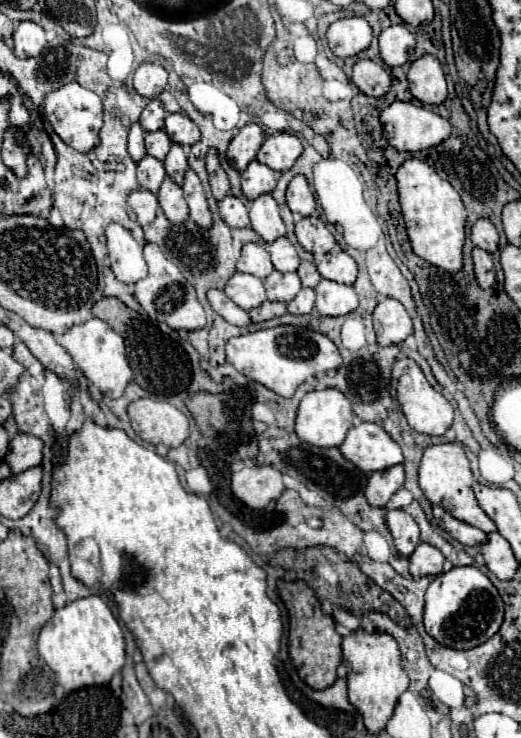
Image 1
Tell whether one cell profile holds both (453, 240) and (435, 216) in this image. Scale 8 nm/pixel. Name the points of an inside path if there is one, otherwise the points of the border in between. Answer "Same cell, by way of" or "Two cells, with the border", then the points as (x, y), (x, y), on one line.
Same cell, by way of (450, 224)

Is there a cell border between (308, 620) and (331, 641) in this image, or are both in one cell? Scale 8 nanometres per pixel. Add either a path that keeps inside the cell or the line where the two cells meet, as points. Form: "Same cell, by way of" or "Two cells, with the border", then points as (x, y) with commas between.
Same cell, by way of (313, 638)

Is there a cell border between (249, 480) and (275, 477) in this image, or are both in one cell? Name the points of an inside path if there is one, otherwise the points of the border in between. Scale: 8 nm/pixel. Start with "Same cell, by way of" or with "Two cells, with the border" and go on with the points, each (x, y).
Same cell, by way of (262, 477)

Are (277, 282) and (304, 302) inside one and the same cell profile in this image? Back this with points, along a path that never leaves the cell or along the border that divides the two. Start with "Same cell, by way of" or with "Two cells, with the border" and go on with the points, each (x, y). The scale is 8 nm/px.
Two cells, with the border (287, 304), (290, 301), (293, 301), (294, 297), (296, 297), (296, 295), (300, 292), (300, 289), (303, 288)

